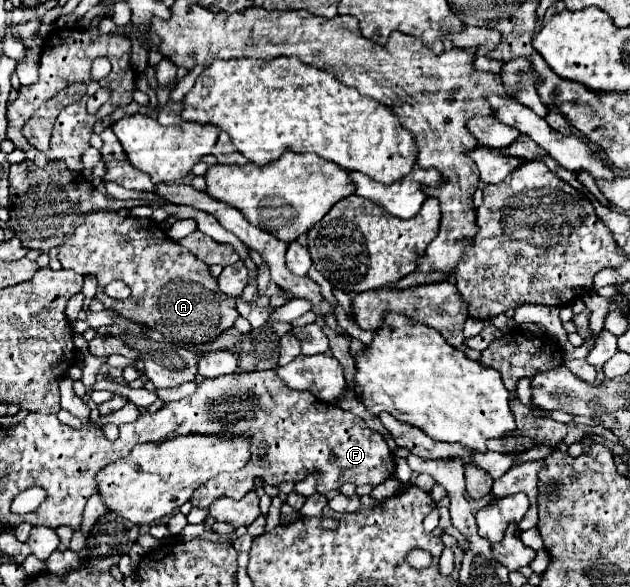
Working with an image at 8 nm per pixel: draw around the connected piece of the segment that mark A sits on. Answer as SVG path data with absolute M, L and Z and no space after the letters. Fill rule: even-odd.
M98 211L84 219L82 225L74 229L74 233L62 243L58 249L58 259L62 263L62 269L72 269L80 275L94 275L98 281L98 301L104 303L104 307L118 311L122 317L138 321L150 329L156 329L164 337L170 337L178 343L206 343L230 329L238 317L238 313L232 313L234 301L224 295L218 289L216 279L210 275L208 265L198 261L188 249L182 249L176 241L172 241L156 221L152 219L138 219L138 217L120 217L112 211ZM120 279L130 289L132 295L124 301L116 301L106 297L104 287L112 281ZM168 285L168 293L162 293L162 289Z

